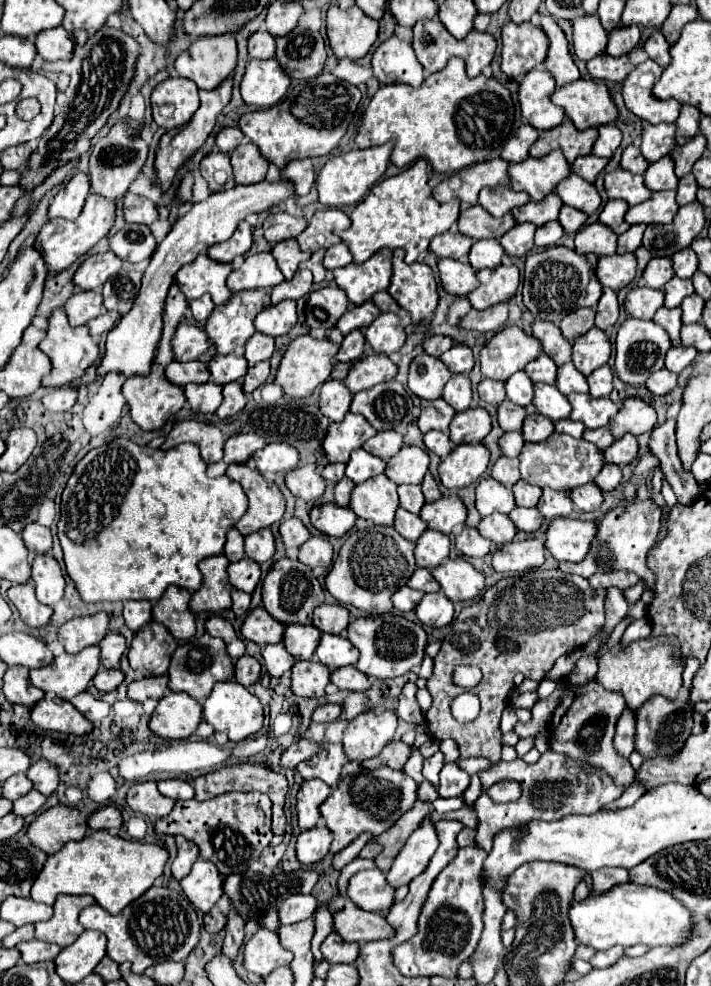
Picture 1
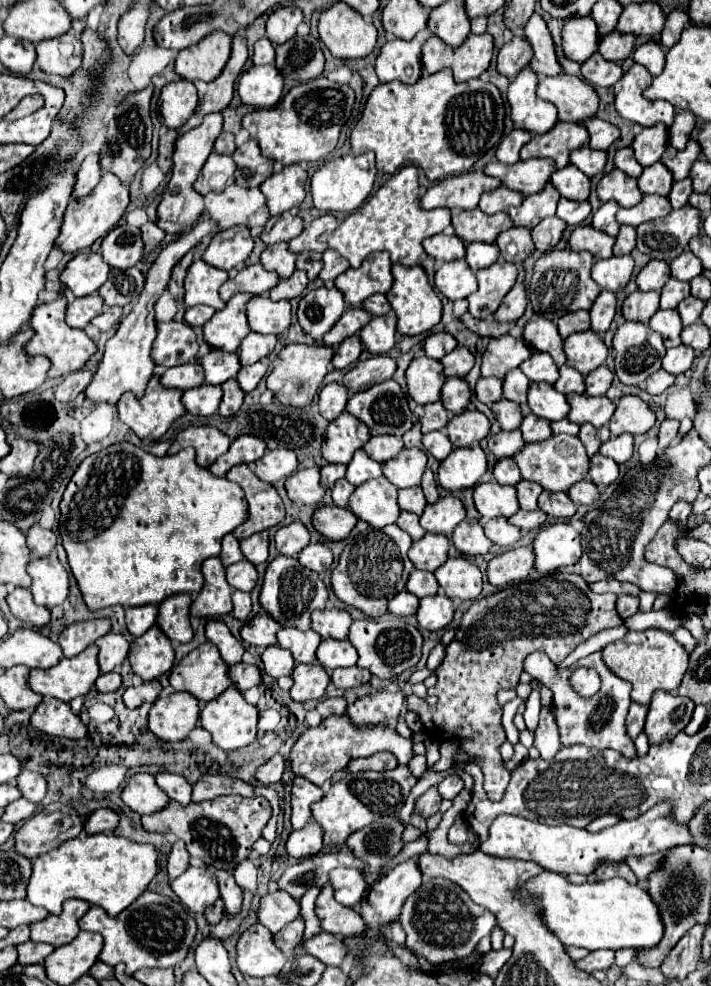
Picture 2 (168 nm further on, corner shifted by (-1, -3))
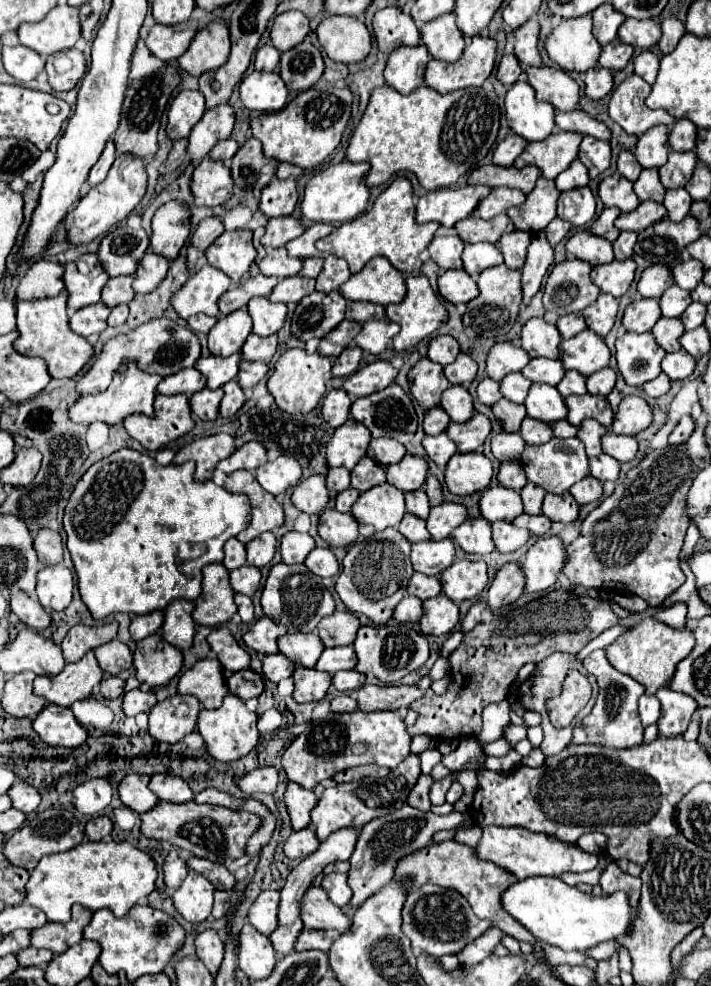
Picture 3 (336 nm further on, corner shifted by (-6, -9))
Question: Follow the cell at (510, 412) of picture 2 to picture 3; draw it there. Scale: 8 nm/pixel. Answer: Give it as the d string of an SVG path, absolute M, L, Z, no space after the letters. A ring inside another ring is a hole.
M501 399L499 403L495 403L493 413L501 421L501 425L507 433L517 433L521 427L521 421L527 415L525 405L517 405L517 403L511 403L507 399Z

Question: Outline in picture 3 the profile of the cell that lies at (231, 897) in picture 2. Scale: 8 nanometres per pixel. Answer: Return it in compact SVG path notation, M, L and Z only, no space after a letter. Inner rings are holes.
M191 859L189 861L189 867L193 869L193 871L199 871L199 873L203 873L217 889L223 889L223 891L233 891L235 889L235 877L233 877L233 873L229 873L227 869L225 869L225 865L215 865L215 863L211 863L211 861L203 861L203 859Z

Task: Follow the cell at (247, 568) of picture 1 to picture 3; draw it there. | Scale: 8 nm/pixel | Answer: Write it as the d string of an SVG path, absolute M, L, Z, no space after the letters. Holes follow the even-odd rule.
M243 565L231 571L231 587L235 589L235 593L253 597L253 593L259 589L259 583L261 583L261 573L253 565Z

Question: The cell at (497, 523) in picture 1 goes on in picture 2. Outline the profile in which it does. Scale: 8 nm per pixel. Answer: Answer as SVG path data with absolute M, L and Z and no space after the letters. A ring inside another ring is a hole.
M494 517L490 521L484 523L484 531L486 531L486 537L500 545L500 547L510 547L514 545L522 535L520 535L520 529L514 527L512 523L508 523L506 517Z

